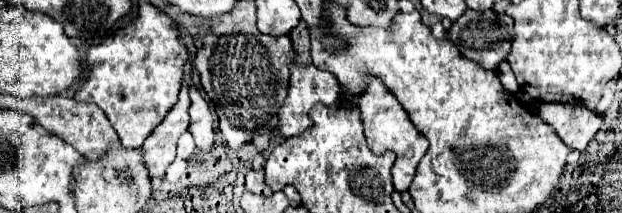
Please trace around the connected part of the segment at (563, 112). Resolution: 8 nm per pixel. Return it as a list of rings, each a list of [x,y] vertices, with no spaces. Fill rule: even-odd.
[[[534,102],[536,114],[542,118],[542,122],[550,124],[554,132],[562,138],[562,142],[582,152],[588,142],[594,138],[598,128],[602,126],[602,116],[596,112],[578,112],[572,104],[544,104]]]

